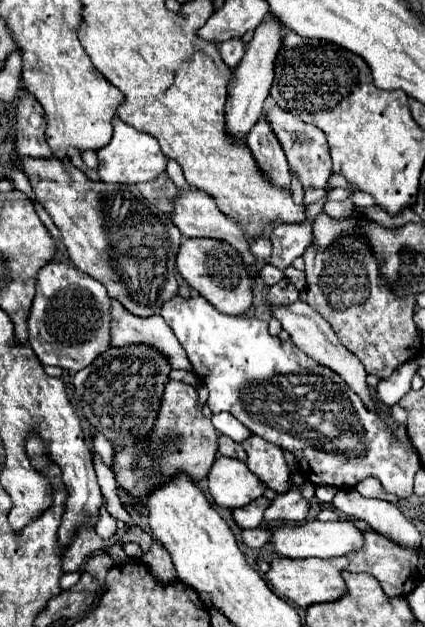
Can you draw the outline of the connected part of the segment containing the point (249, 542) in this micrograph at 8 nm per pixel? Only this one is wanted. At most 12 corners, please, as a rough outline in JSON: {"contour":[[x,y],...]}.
{"contour":[[243,529],[241,541],[247,547],[261,549],[269,537],[269,529]]}

